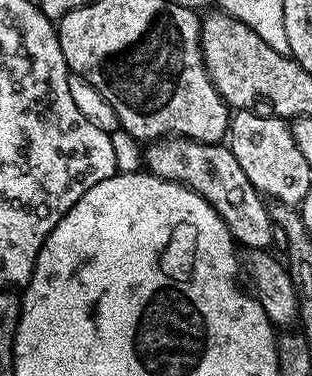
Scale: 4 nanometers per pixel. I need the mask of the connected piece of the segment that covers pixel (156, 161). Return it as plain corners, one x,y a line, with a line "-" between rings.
165,136
146,145
143,163
152,176
183,184
201,194
201,198
205,198
205,202
217,210
234,236
236,245
243,247
244,244
247,250
267,250
272,247
276,229
271,223
268,205
253,182
249,182
245,170
241,170
241,162
233,158
226,143
206,144
191,140
188,136

